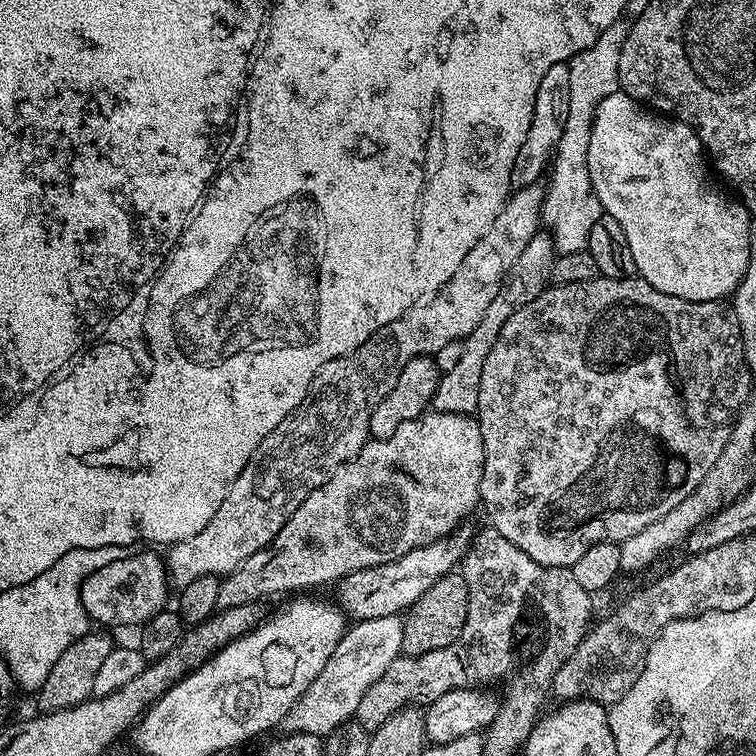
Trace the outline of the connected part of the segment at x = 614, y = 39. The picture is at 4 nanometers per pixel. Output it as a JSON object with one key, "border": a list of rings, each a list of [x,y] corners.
{"border":[[[624,22],[610,25],[606,30],[602,30],[602,34],[598,34],[592,46],[567,61],[570,70],[570,102],[560,140],[550,161],[550,175],[546,180],[542,213],[543,227],[550,233],[557,253],[585,251],[590,230],[594,230],[594,222],[598,222],[602,214],[600,203],[594,194],[594,186],[590,182],[586,150],[590,150],[590,126],[592,116],[596,112],[596,104],[602,98],[621,91],[618,58],[626,42],[628,30],[629,25]]]}

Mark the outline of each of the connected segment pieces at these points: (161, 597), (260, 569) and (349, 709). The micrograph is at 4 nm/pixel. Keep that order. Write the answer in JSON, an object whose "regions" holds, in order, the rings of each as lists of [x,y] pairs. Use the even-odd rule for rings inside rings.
{"regions":[[[[144,550],[133,556],[124,556],[121,560],[109,559],[106,566],[94,570],[82,582],[80,597],[89,621],[107,626],[109,629],[120,628],[123,624],[143,626],[154,614],[165,611],[170,593],[168,566],[159,551]],[[104,624],[109,624],[104,625]]],[[[429,410],[423,416],[414,418],[410,422],[402,422],[402,426],[398,426],[398,430],[394,430],[394,434],[390,434],[390,438],[385,440],[369,439],[368,443],[362,446],[362,450],[353,460],[348,460],[342,466],[338,466],[329,474],[328,481],[325,484],[318,486],[318,490],[314,490],[309,494],[306,502],[302,502],[302,506],[298,506],[298,510],[294,510],[294,514],[290,514],[286,526],[282,526],[282,530],[278,530],[276,537],[265,548],[258,550],[258,554],[246,558],[246,562],[242,562],[242,566],[238,566],[233,572],[227,573],[221,579],[220,589],[218,590],[218,602],[216,603],[217,609],[223,610],[234,606],[256,604],[261,602],[260,600],[266,599],[267,596],[278,595],[279,592],[296,594],[301,590],[316,590],[312,588],[318,587],[319,584],[330,583],[329,585],[331,585],[333,582],[340,581],[346,574],[354,574],[354,570],[362,570],[375,564],[394,562],[394,558],[402,558],[402,554],[410,554],[410,550],[418,550],[418,546],[426,546],[438,538],[449,536],[455,528],[461,527],[467,521],[464,519],[475,508],[477,511],[480,504],[480,483],[482,482],[483,465],[484,443],[482,442],[480,421],[462,412]]],[[[400,616],[355,621],[345,631],[338,646],[334,646],[330,662],[322,666],[322,674],[318,674],[302,698],[298,698],[298,702],[285,714],[283,731],[305,732],[327,738],[335,728],[353,719],[358,702],[362,702],[362,694],[366,694],[366,690],[370,690],[370,686],[386,674],[390,662],[404,652],[404,626],[405,621]]]]}

